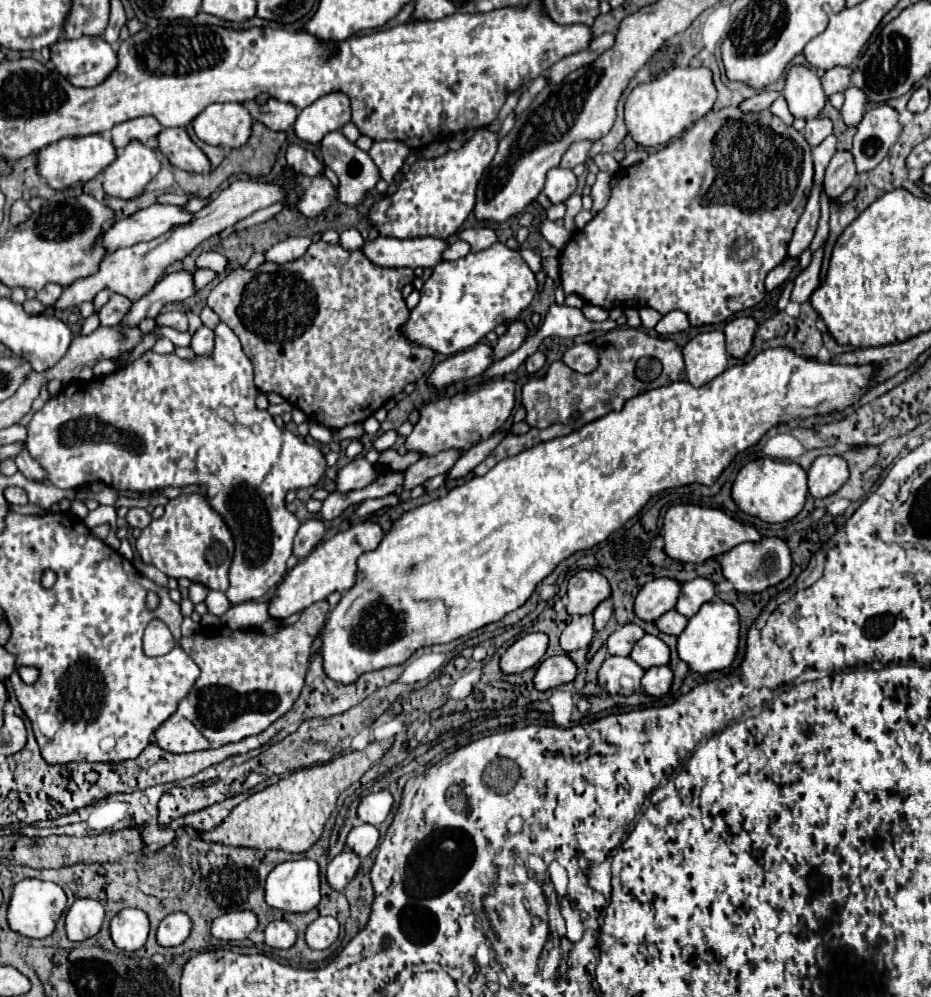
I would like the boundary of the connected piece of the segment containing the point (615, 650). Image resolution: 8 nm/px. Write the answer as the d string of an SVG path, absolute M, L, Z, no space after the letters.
M624 624L618 626L610 636L608 636L608 652L616 656L628 656L632 646L644 636L644 630L636 624Z

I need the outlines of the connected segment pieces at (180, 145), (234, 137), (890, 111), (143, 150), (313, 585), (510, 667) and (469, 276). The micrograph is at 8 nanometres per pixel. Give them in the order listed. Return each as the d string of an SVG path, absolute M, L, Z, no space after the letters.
M164 128L158 134L158 148L176 168L182 168L190 174L212 172L208 156L192 142L186 128Z
M210 104L200 116L192 120L194 132L200 140L222 146L222 148L240 148L252 136L252 116L244 104Z
M878 104L866 110L854 134L852 146L858 172L868 172L876 168L884 160L888 150L896 144L900 134L902 124L898 110L888 104Z
M130 142L120 150L108 170L104 170L104 192L108 196L134 200L144 194L146 186L158 172L160 160L154 150L140 142Z
M362 522L356 526L350 526L344 532L334 534L332 538L320 542L320 546L314 548L312 554L308 554L304 560L300 560L282 580L282 584L276 588L274 598L270 600L270 616L276 620L288 618L294 612L300 612L308 608L310 604L324 600L330 592L348 592L356 582L356 560L362 552L374 550L382 538L384 530L378 522Z
M542 632L526 634L518 638L500 658L500 670L504 674L518 674L536 666L548 648L548 636Z
M494 242L490 248L468 254L454 262L440 262L420 290L420 302L410 312L404 334L422 346L452 356L478 344L488 332L518 314L532 302L536 294L536 276L522 260L518 250Z

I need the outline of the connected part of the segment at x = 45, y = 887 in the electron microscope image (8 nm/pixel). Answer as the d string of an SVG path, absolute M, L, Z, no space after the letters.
M26 878L14 884L12 898L8 904L8 924L14 932L28 938L46 938L52 934L62 910L66 906L64 890L54 882L44 882L38 878Z

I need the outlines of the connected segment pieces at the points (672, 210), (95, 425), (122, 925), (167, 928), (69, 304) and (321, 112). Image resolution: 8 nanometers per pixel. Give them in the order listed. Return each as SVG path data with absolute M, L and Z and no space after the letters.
M728 106L728 108L722 108L722 110L712 110L704 118L700 118L696 124L692 124L678 140L668 142L658 152L652 152L644 162L634 164L630 168L620 168L614 174L612 194L610 194L610 200L608 200L606 208L602 212L598 212L584 226L584 230L578 232L578 236L572 236L572 240L566 244L564 252L558 258L560 260L560 280L562 280L562 286L564 286L564 294L566 296L578 294L588 304L602 306L604 310L634 308L634 306L640 306L640 308L650 306L650 308L658 310L660 314L668 314L672 310L682 310L682 312L688 314L688 320L690 320L692 326L724 322L732 314L736 314L744 308L756 306L766 296L764 278L774 266L778 266L788 256L788 244L792 240L796 222L800 220L800 214L804 212L808 194L812 190L812 182L814 182L814 166L812 166L812 158L810 158L810 144L806 142L802 132L794 130L794 126L786 126L770 110L762 110L762 112L756 112L756 114L754 112L742 112L736 106Z
M218 322L218 326L214 328L214 334L216 334L214 350L212 350L210 356L198 356L194 360L182 360L176 354L162 356L162 354L156 354L156 352L146 352L144 356L140 356L130 366L124 366L124 368L120 368L120 370L116 370L116 372L112 372L108 376L92 378L88 382L84 382L84 380L70 382L68 386L64 386L64 390L56 398L50 398L44 404L44 408L38 410L32 416L32 420L28 424L26 446L28 446L28 452L32 454L32 458L46 470L50 482L54 486L58 486L58 488L64 488L64 490L66 488L80 488L80 486L86 486L86 484L92 484L92 482L102 482L102 484L106 484L110 488L116 488L116 490L138 490L138 492L166 488L166 486L176 486L176 488L198 486L198 488L204 488L212 510L216 510L222 516L222 520L230 528L234 544L236 544L234 558L232 558L230 572L228 572L230 588L226 590L226 596L228 596L228 600L232 604L240 604L240 602L264 598L282 580L282 574L286 572L286 560L292 554L292 540L294 540L294 534L298 530L298 520L290 510L286 510L284 498L286 498L286 494L290 490L300 490L300 488L314 486L320 480L320 476L324 474L324 470L326 470L326 460L324 460L324 456L320 454L320 450L316 446L306 444L296 434L292 434L292 442L290 442L290 432L286 432L286 436L284 436L284 430L274 424L274 418L270 416L270 412L256 408L258 390L256 390L256 384L254 384L252 362L244 354L238 336L224 322Z
M124 908L110 922L110 934L118 948L138 950L148 938L148 916L136 908Z
M172 912L158 926L158 932L156 932L158 944L160 946L178 946L188 938L190 928L192 928L192 922L184 912Z
M238 180L234 184L230 184L226 190L222 190L208 206L204 206L200 212L196 212L196 218L192 222L188 222L188 226L176 226L176 230L170 230L168 234L162 234L160 238L152 240L152 242L142 242L142 244L134 244L128 248L120 248L112 254L108 254L102 264L100 270L88 278L80 278L74 284L70 284L68 288L64 288L60 302L56 302L54 308L74 308L80 302L92 300L100 290L110 288L112 292L124 294L130 300L138 300L144 294L148 294L152 290L152 286L158 282L158 278L162 276L164 268L180 258L184 258L186 254L190 254L200 242L208 240L210 236L222 232L226 226L236 224L238 220L250 216L252 212L260 210L260 208L268 208L276 202L280 202L286 196L284 184L282 182L254 182L254 180Z
M332 92L316 100L308 108L300 110L294 124L294 132L304 142L320 144L326 134L342 130L342 126L346 126L350 118L352 118L352 110L348 96L340 92Z

